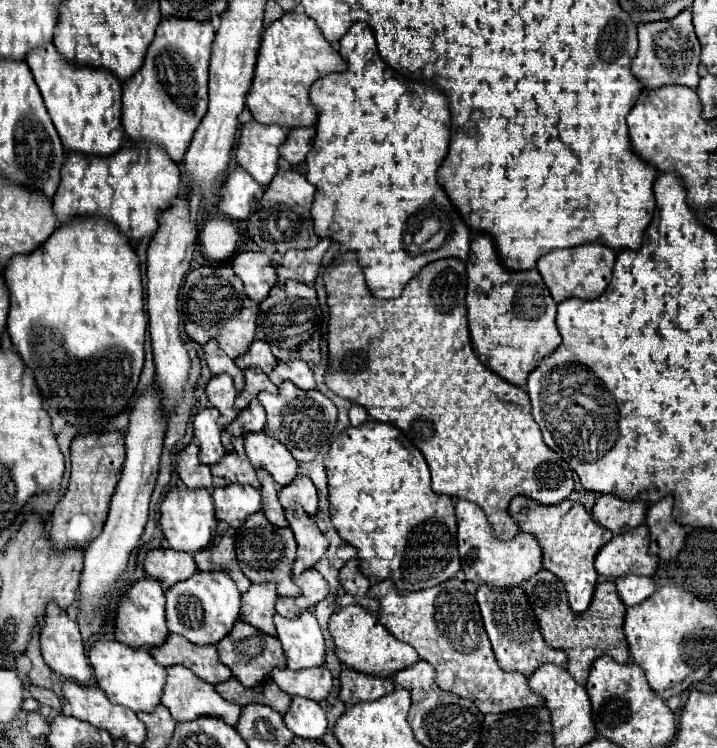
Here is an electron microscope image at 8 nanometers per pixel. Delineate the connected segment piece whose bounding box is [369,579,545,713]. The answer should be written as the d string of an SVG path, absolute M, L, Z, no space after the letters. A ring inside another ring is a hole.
M385 579L371 585L369 595L377 597L381 603L379 621L397 639L413 645L419 657L435 667L435 681L443 691L471 699L481 713L507 713L545 703L541 695L531 691L525 675L519 675L519 671L503 671L497 665L489 637L483 629L479 605L475 597L465 591L463 581L449 579L423 591L399 591Z

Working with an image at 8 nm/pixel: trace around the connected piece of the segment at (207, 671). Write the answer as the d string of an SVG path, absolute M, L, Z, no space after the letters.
M169 633L167 641L161 647L149 649L149 653L163 667L173 667L181 663L211 685L225 683L227 679L231 679L231 671L227 665L221 663L215 645L199 647L175 633Z

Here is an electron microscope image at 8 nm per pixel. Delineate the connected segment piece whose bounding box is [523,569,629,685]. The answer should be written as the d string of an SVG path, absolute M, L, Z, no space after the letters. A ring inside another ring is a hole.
M541 569L537 575L533 575L529 581L525 581L523 587L537 615L543 637L547 639L551 647L567 651L569 673L575 675L577 683L585 685L593 661L605 653L609 653L617 663L629 663L629 647L627 647L625 633L623 633L625 605L619 599L613 581L599 583L589 609L579 615L575 615L569 607L563 581L555 579L555 575L551 575L547 569Z

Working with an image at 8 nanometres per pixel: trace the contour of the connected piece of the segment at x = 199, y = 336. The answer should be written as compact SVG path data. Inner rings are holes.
M203 265L191 271L179 293L181 317L185 321L185 333L205 345L209 339L217 339L219 347L231 357L245 355L245 351L255 341L255 319L259 313L259 305L245 295L241 279L235 275L231 265Z

